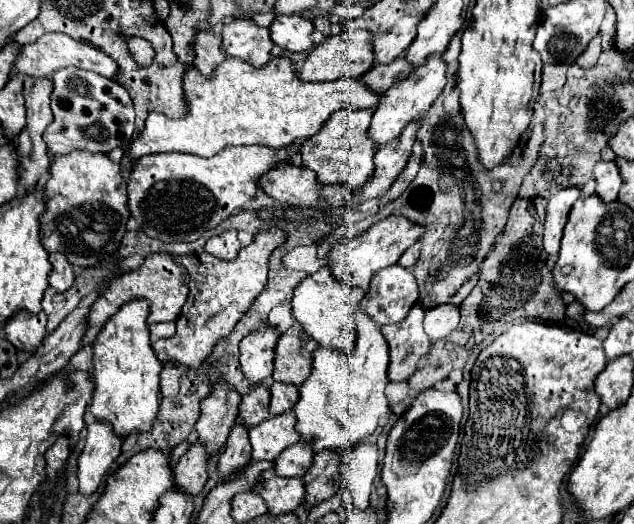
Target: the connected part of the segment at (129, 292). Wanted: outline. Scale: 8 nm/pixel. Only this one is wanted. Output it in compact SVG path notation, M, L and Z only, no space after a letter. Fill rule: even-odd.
M152 253L146 257L146 261L134 269L134 273L124 273L118 279L114 279L106 293L98 297L98 301L92 305L90 317L88 317L88 333L84 335L84 345L90 345L102 325L112 317L128 299L148 299L150 301L150 317L148 323L160 323L160 321L176 321L180 315L180 309L188 297L188 283L186 283L186 269L174 259L172 253Z

